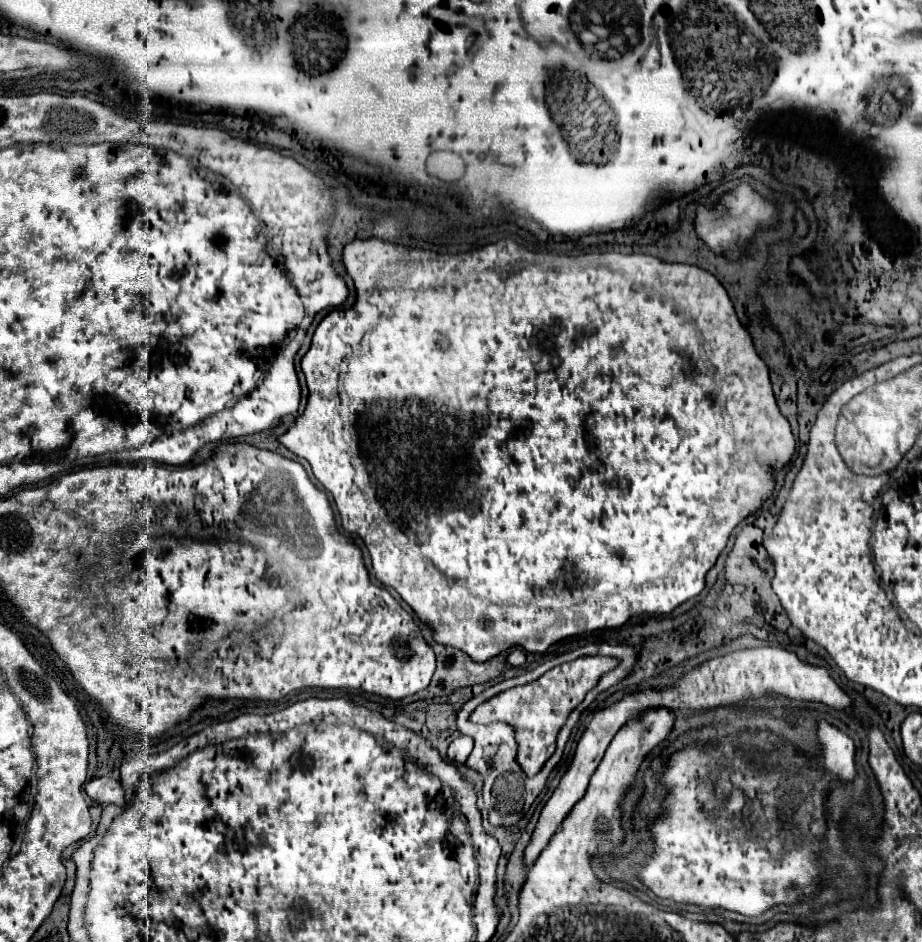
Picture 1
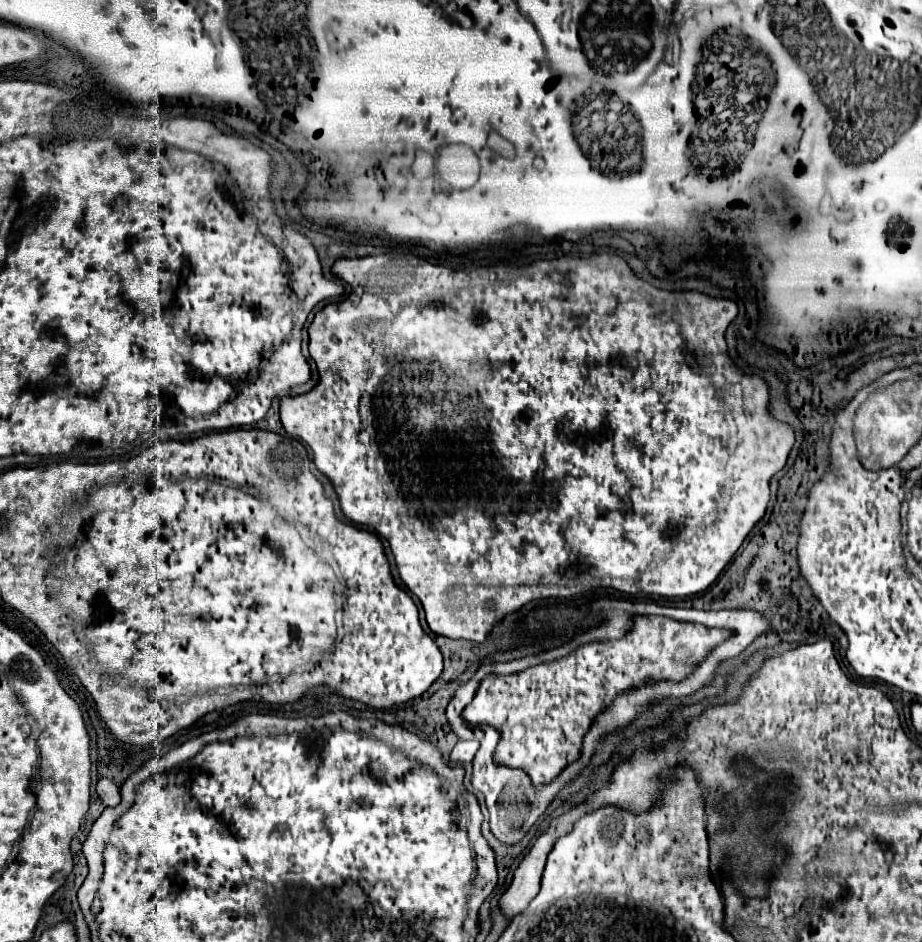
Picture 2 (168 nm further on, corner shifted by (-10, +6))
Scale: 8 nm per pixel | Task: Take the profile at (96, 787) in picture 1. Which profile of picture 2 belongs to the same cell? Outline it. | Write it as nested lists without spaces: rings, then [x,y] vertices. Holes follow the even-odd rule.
[[[102,778],[96,786],[96,792],[106,806],[118,806],[120,804],[120,786],[114,780]]]

